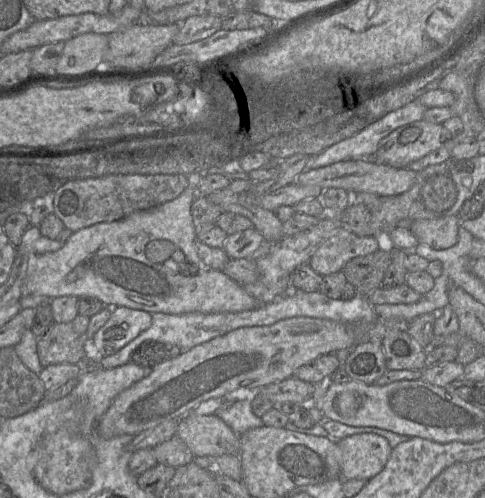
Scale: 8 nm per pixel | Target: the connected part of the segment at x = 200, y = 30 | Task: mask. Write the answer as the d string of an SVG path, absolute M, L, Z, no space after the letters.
M216 15L191 16L185 19L174 36L172 43L185 45L206 39L219 31L222 18Z

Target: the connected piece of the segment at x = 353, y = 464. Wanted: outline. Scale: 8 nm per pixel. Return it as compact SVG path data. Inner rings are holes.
M361 433L337 441L342 480L368 481L386 466L392 452L388 440L374 433Z

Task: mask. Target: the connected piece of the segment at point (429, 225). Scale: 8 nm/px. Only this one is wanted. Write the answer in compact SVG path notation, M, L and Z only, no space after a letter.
M452 215L437 219L412 220L410 230L419 243L436 250L443 250L457 243L459 227L458 216Z

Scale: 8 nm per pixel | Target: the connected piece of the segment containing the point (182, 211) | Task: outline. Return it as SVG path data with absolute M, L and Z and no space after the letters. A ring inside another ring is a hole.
M190 178L190 185L174 200L132 213L117 221L97 223L73 232L59 250L39 254L30 260L25 279L25 294L41 295L50 299L63 295L93 297L105 306L124 306L151 314L235 313L258 307L259 302L241 284L222 270L212 269L199 257L198 238L191 215L191 207L196 197L194 178ZM178 252L183 252L187 262L198 268L196 274L183 275L178 272L183 264L172 259L172 255Z

